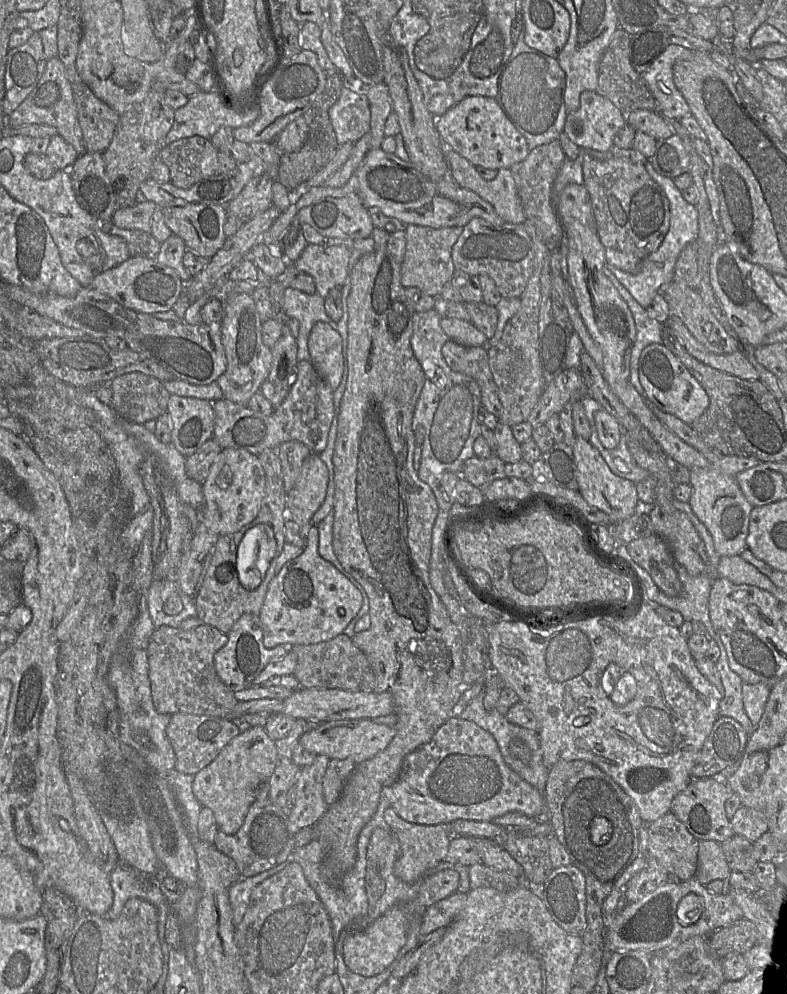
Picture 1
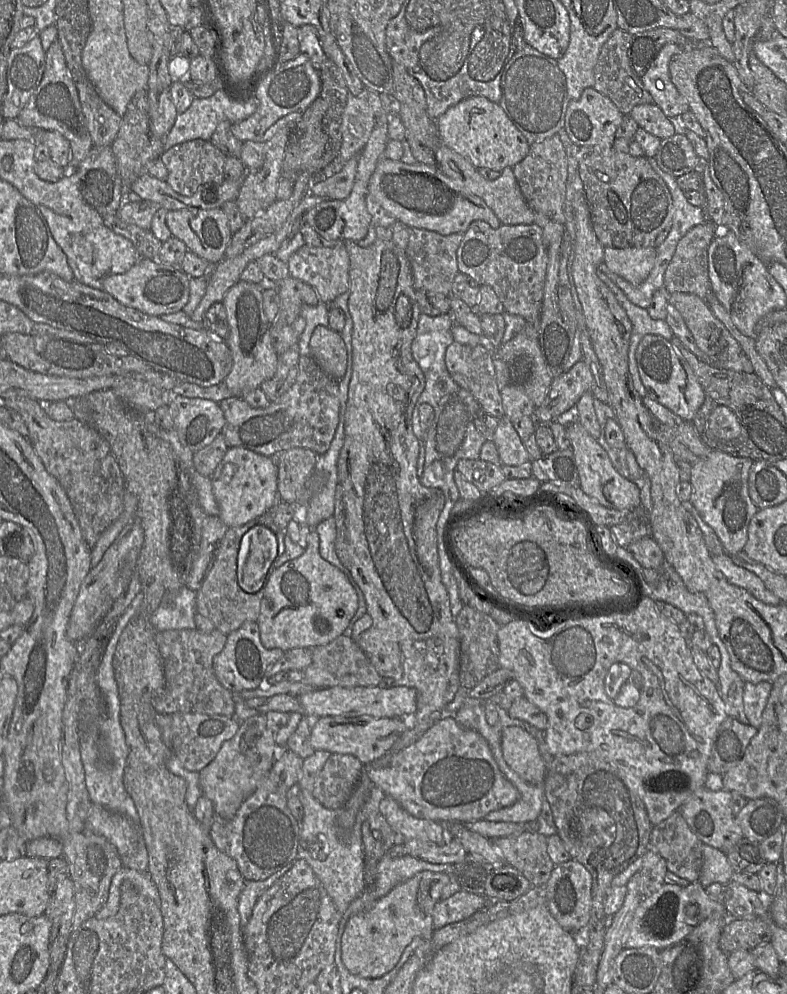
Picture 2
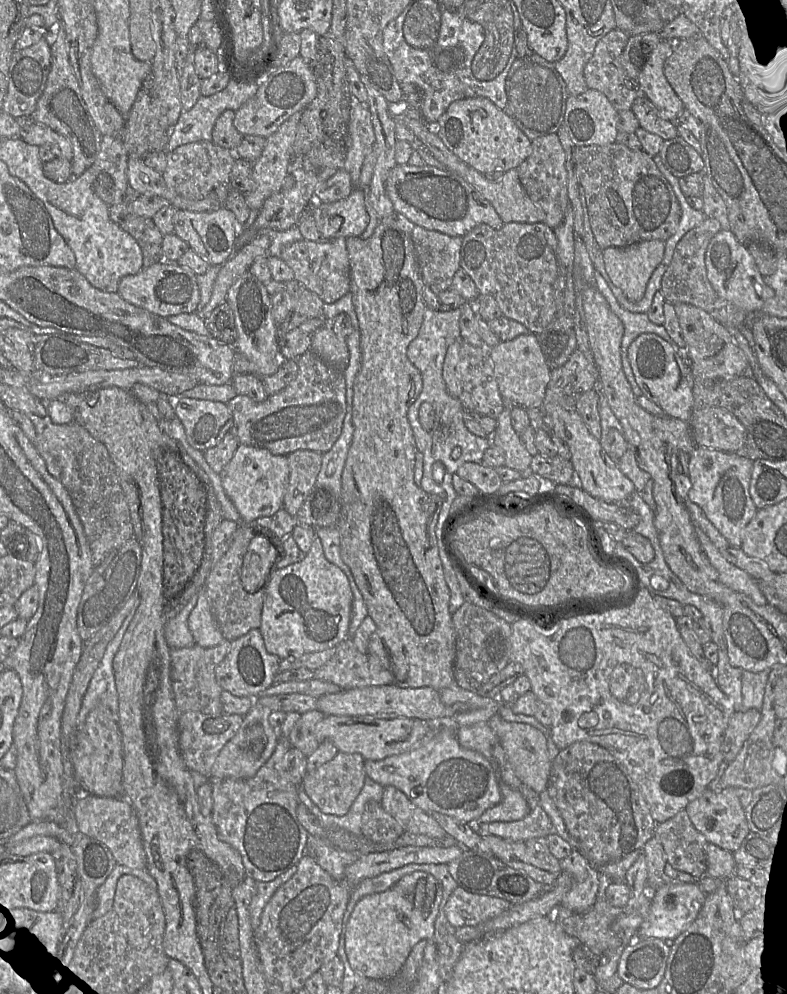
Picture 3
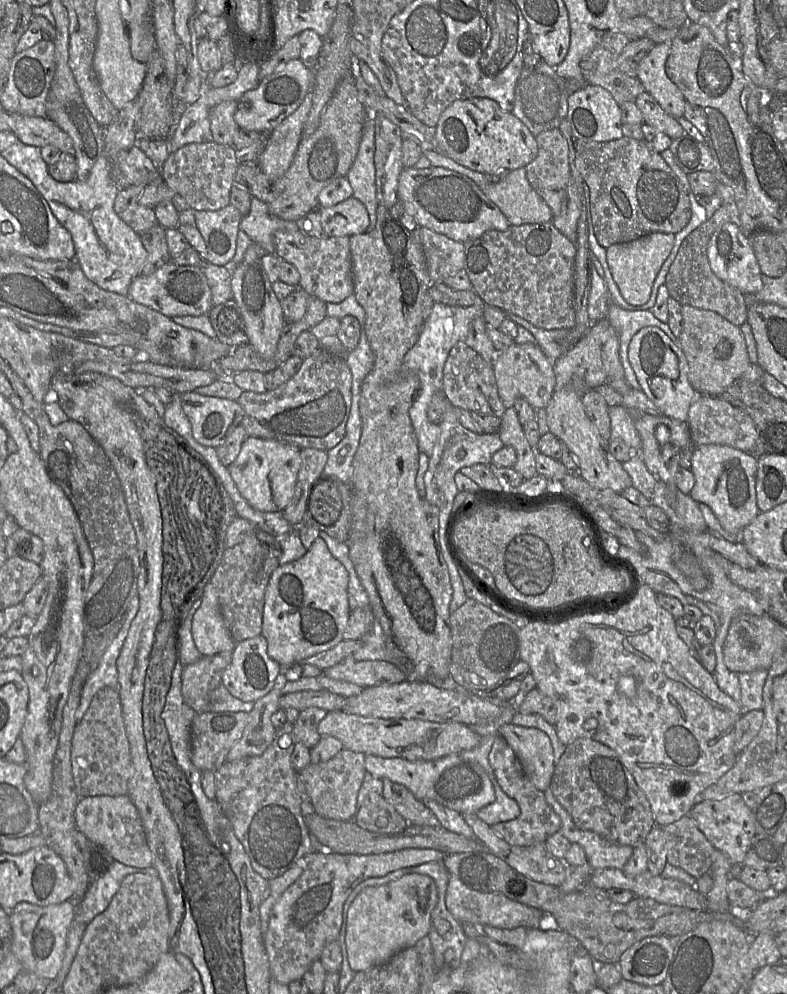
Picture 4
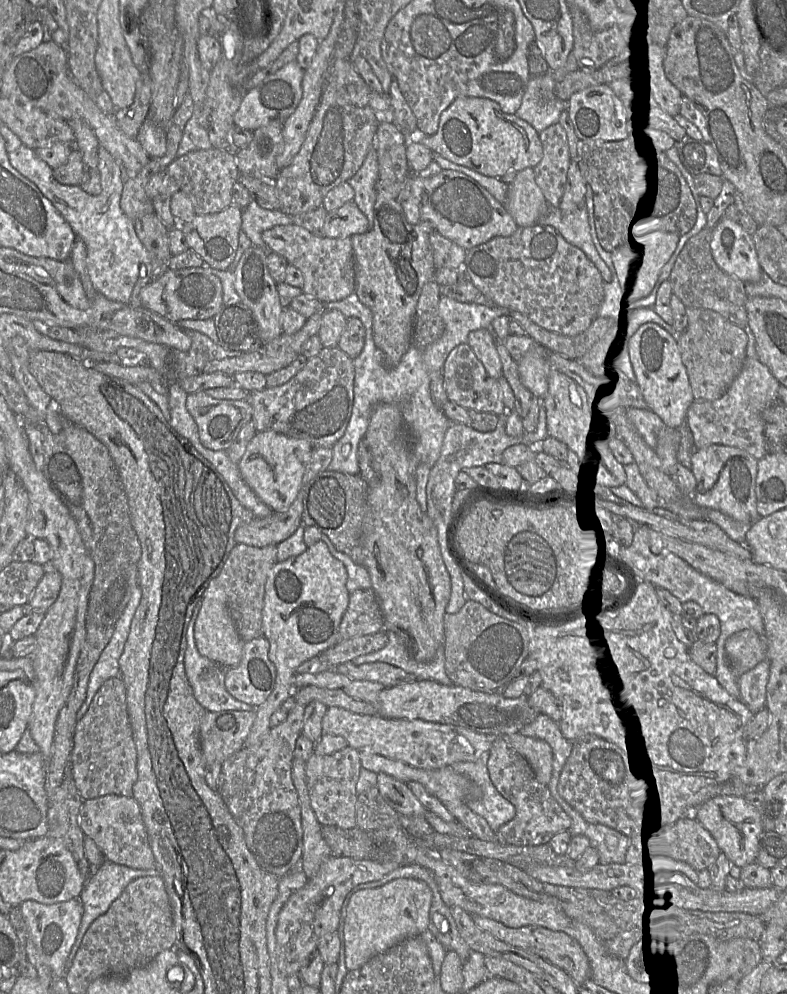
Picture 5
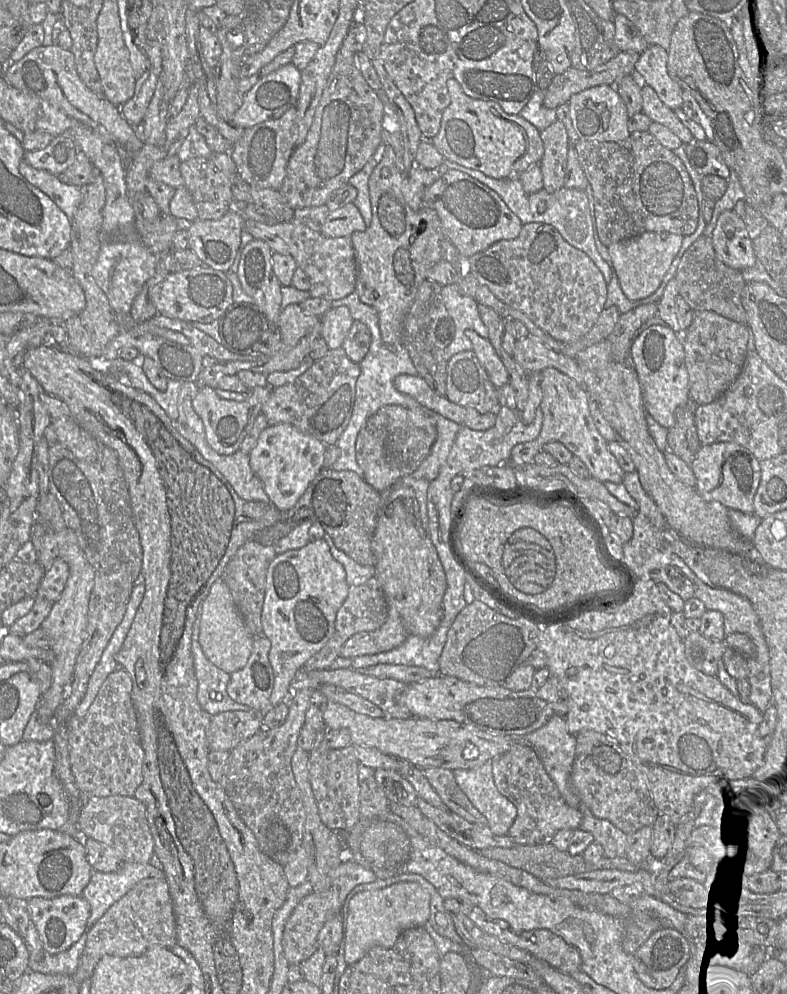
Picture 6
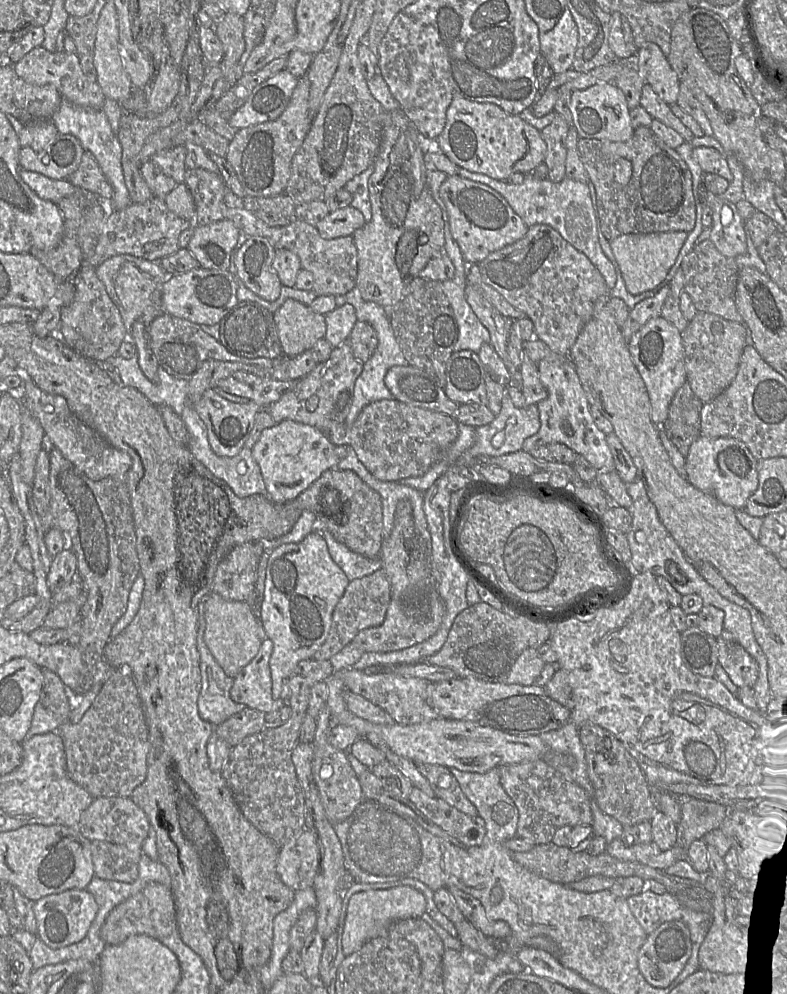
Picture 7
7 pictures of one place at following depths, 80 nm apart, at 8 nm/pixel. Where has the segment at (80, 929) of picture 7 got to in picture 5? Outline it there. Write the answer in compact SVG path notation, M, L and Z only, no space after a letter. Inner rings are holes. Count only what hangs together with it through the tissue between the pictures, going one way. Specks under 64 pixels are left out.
M72 899L55 904L43 904L27 900L20 905L20 909L39 953L40 962L50 968L53 976L65 978L65 963L76 941L83 915L81 901Z

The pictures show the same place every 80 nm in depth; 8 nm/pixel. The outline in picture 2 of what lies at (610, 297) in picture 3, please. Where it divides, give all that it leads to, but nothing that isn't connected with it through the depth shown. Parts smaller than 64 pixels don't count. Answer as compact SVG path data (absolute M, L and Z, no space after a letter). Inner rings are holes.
M597 269L597 276L606 284L614 294L616 300L624 308L632 324L630 346L628 352L628 369L633 382L633 387L641 397L646 396L645 387L641 381L636 361L636 350L641 339L647 334L662 336L667 340L674 337L669 325L665 320L652 319L645 308L641 308L626 297L624 292L618 288L607 275Z

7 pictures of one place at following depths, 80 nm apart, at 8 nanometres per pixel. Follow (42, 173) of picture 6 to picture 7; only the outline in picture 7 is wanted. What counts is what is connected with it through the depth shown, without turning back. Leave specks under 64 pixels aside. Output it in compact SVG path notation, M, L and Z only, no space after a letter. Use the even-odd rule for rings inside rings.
M20 167L19 176L41 199L55 204L76 191L76 187L67 179L51 179L38 172L27 171Z

